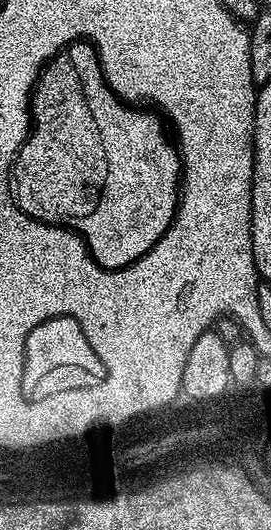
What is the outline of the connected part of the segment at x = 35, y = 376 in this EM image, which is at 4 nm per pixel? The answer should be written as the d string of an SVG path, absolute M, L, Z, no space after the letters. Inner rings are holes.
M49 313L49 317L41 317L29 333L25 333L25 341L21 341L21 365L17 365L17 397L25 401L25 405L41 405L41 401L49 401L49 397L61 397L61 393L89 393L89 389L109 389L109 365L105 365L105 353L93 345L93 337L89 337L89 329L85 329L85 321L77 317L77 313ZM61 341L73 341L77 349L61 350Z

